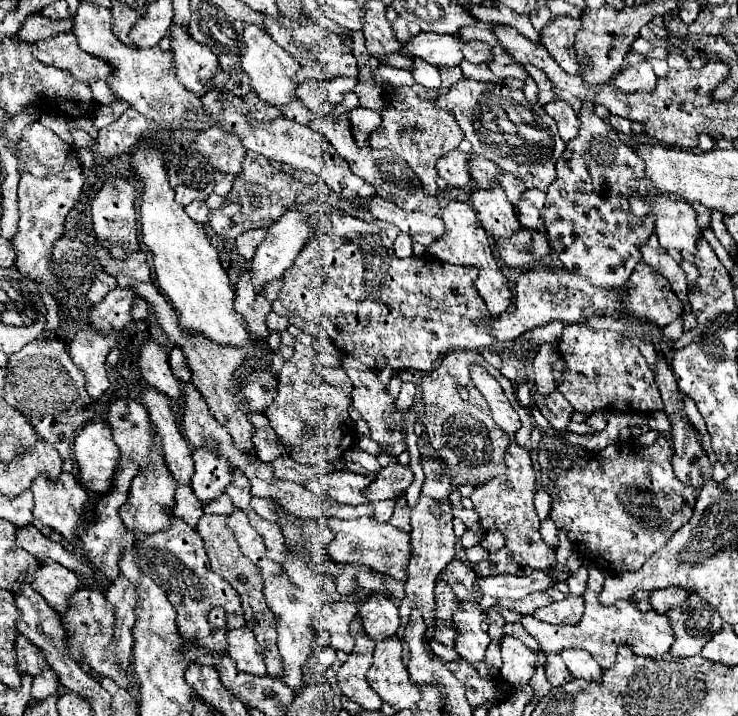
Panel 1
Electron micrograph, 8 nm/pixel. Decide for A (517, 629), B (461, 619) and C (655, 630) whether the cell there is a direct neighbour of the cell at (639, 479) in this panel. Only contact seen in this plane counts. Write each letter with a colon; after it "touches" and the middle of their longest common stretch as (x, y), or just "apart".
A: apart
B: apart
C: touches (600, 567)

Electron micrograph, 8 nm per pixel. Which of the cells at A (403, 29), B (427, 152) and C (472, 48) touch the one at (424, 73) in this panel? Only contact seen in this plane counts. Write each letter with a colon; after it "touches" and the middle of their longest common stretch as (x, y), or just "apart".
A: apart
B: touches (432, 87)
C: apart

